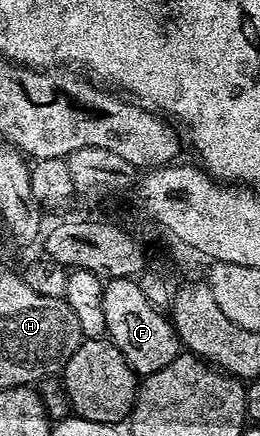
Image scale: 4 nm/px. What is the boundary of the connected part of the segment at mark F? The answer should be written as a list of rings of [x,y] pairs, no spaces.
[[[116,277],[105,282],[104,323],[109,340],[125,355],[135,374],[147,377],[178,358],[180,342],[171,318],[148,301],[137,280]]]

